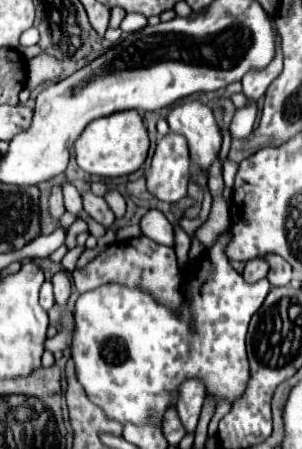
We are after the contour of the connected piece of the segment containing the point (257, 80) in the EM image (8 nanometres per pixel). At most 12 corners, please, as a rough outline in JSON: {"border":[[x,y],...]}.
{"border":[[275,28],[275,58],[243,76],[243,94],[258,100],[283,70],[281,36]]}

